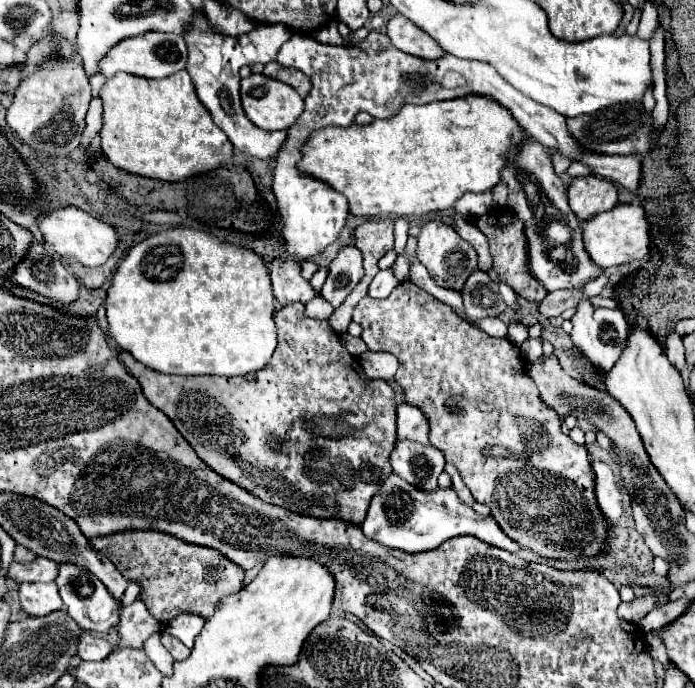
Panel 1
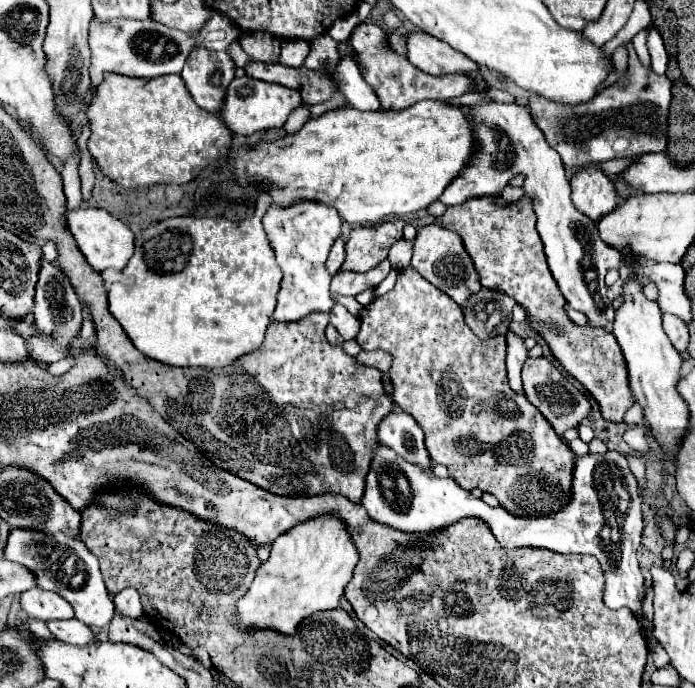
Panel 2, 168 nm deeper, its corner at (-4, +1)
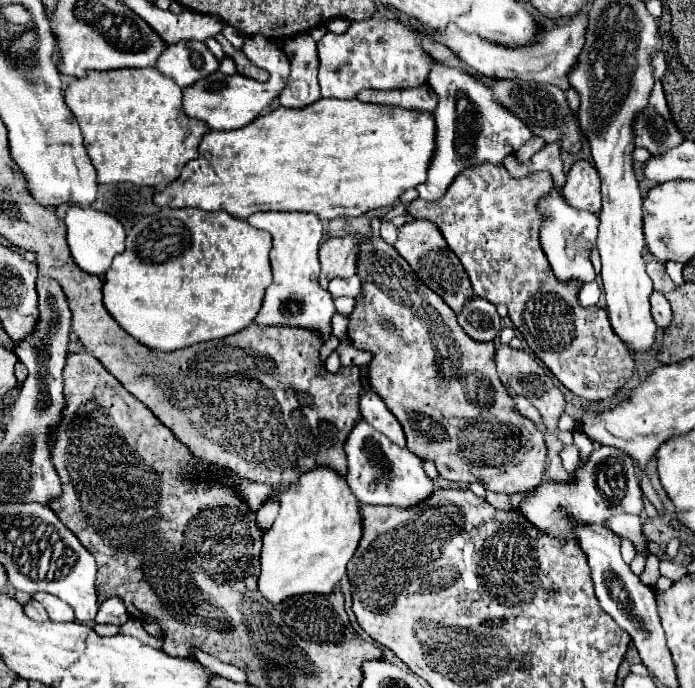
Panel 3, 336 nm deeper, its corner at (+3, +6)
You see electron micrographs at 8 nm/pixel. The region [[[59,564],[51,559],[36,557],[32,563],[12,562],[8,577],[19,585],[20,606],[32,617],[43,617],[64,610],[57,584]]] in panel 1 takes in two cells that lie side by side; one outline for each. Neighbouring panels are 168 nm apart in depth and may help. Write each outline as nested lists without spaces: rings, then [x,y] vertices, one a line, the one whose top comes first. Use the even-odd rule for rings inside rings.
[[[36,557],[32,563],[12,562],[8,570],[8,577],[17,584],[55,582],[59,575],[59,564],[51,559]]]
[[[23,582],[18,585],[20,606],[28,616],[43,617],[65,609],[56,583]]]

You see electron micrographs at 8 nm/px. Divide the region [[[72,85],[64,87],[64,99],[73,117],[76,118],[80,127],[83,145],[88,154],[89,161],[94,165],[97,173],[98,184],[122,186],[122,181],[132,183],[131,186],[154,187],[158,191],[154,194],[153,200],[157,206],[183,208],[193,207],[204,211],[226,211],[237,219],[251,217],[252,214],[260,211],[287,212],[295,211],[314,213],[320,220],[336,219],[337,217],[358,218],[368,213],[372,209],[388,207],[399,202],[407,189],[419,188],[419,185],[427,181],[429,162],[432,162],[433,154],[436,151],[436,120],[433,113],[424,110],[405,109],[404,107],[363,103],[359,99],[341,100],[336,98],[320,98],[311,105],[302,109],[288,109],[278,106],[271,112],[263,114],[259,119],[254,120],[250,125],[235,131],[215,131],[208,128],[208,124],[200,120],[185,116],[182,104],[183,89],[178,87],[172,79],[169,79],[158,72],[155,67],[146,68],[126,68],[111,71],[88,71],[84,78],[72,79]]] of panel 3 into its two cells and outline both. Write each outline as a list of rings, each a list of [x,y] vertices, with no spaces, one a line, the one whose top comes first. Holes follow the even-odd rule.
[[[155,67],[93,70],[88,71],[84,78],[70,82],[70,87],[64,87],[65,103],[80,127],[86,154],[96,169],[101,186],[104,183],[122,186],[122,181],[128,181],[132,187],[147,186],[161,191],[180,177],[188,161],[197,159],[200,142],[209,131],[208,124],[185,116],[183,89]]]
[[[320,98],[311,105],[302,109],[288,109],[278,106],[271,112],[263,114],[259,119],[254,120],[250,125],[235,131],[215,131],[209,128],[204,134],[202,142],[198,147],[197,159],[190,160],[181,171],[180,177],[167,185],[161,191],[154,194],[153,200],[157,206],[183,208],[193,207],[204,211],[226,211],[237,219],[251,217],[252,214],[260,211],[287,212],[295,211],[314,213],[320,220],[336,219],[337,217],[358,218],[372,209],[388,207],[399,202],[407,189],[419,188],[419,185],[427,181],[429,162],[432,162],[433,154],[436,151],[436,120],[433,113],[424,110],[405,109],[404,107],[363,103],[359,99],[341,100],[336,98]]]

